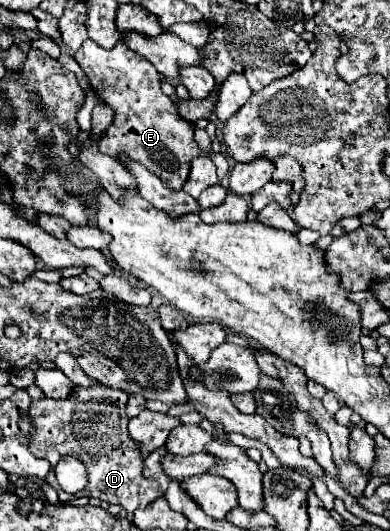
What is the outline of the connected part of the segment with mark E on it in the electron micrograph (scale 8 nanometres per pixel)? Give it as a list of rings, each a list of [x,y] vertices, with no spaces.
[[[92,39],[82,43],[82,47],[74,53],[74,59],[88,75],[94,93],[116,111],[116,119],[100,139],[100,151],[116,157],[116,153],[124,149],[128,157],[140,161],[172,191],[180,191],[188,177],[190,161],[204,153],[194,141],[194,125],[184,121],[170,97],[162,93],[162,79],[156,67],[148,59],[130,51],[124,43],[116,43],[114,49],[106,51]]]

